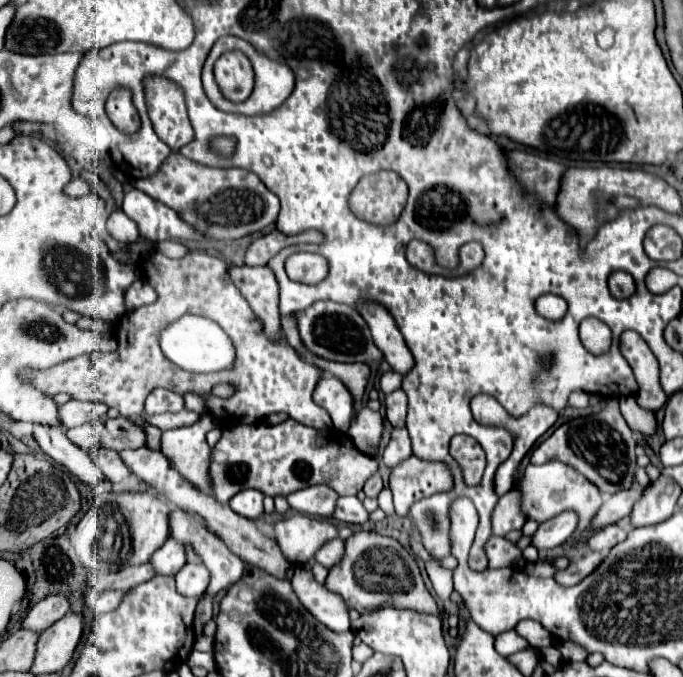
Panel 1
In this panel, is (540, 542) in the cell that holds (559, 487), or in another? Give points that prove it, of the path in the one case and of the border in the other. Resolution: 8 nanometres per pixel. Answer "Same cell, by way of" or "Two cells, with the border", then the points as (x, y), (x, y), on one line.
Two cells, with the border (540, 523), (553, 519), (557, 514), (560, 514), (561, 512), (574, 510), (574, 513), (578, 515), (578, 532)

